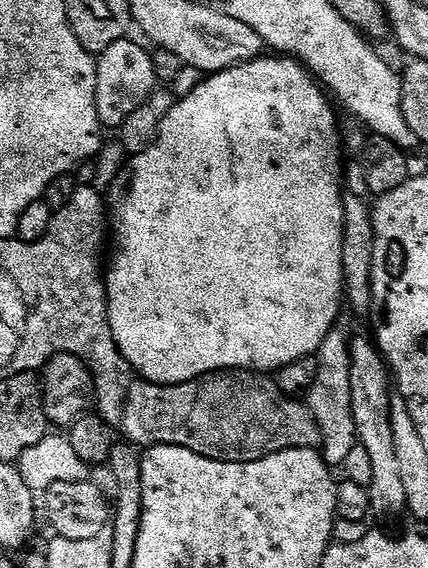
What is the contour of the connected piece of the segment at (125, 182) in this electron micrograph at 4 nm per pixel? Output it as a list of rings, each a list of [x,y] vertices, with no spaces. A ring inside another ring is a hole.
[[[264,54],[258,60],[211,73],[192,94],[180,98],[174,108],[162,116],[156,141],[146,150],[135,153],[107,189],[110,236],[113,241],[116,239],[106,268],[110,330],[137,377],[167,386],[229,370],[272,374],[290,362],[301,360],[306,350],[319,350],[330,330],[336,327],[341,319],[340,304],[342,308],[346,296],[342,270],[344,192],[340,128],[327,95],[321,81],[314,78],[301,61],[284,54]]]

